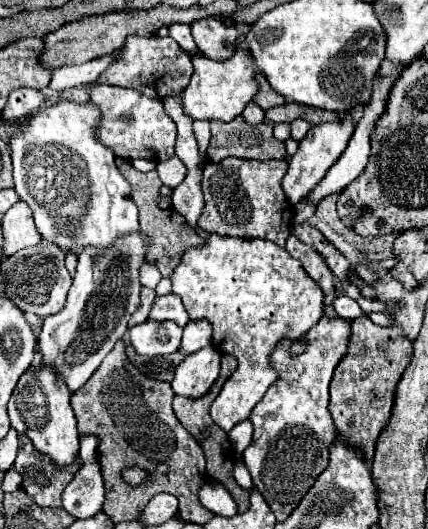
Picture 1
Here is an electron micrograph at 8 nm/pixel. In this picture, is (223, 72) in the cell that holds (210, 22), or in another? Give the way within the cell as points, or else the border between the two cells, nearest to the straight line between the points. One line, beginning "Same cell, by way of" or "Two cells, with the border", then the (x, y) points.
Two cells, with the border (191, 26), (192, 36), (199, 51), (210, 60), (228, 61), (231, 57), (234, 57), (236, 50), (240, 46)

